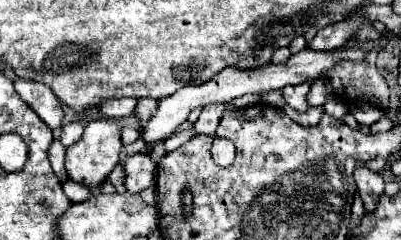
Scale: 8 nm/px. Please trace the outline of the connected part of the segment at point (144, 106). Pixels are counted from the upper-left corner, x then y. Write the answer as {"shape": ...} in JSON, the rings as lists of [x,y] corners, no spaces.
{"shape":[[[137,99],[133,115],[141,127],[147,127],[147,119],[151,119],[151,115],[155,115],[157,105],[159,105],[157,99]]]}

